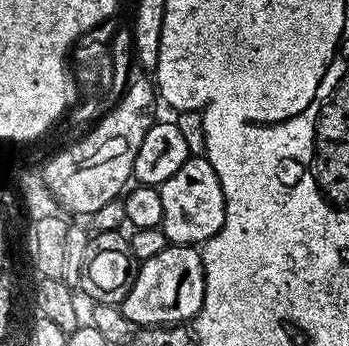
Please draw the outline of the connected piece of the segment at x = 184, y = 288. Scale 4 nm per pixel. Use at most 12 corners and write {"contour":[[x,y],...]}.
{"contour":[[169,244],[139,262],[118,308],[137,327],[188,323],[204,259]]}

